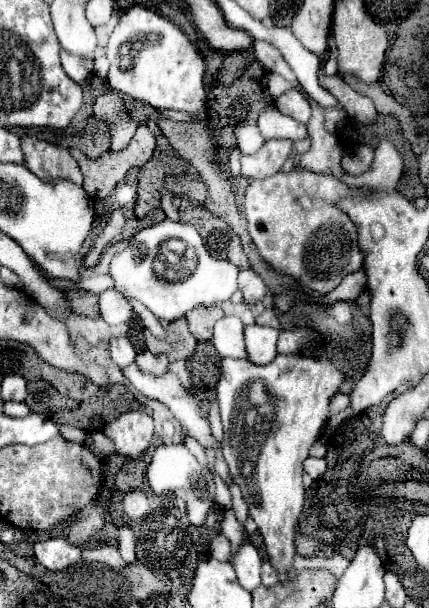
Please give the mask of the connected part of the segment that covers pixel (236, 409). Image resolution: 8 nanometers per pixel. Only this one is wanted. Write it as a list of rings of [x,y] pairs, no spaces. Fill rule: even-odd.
[[[278,354],[270,364],[256,366],[248,360],[240,358],[222,358],[220,360],[220,380],[216,386],[216,398],[224,424],[224,440],[222,440],[222,456],[230,468],[234,482],[240,486],[242,496],[250,508],[250,516],[258,524],[258,530],[264,538],[266,552],[270,564],[276,568],[280,582],[288,582],[294,568],[296,556],[296,530],[298,518],[304,506],[304,486],[302,486],[302,460],[308,458],[310,446],[322,434],[326,420],[330,416],[330,400],[338,394],[338,388],[346,380],[346,374],[330,360],[330,358],[314,358],[314,356],[284,356]],[[254,382],[262,384],[264,392],[250,394]]]

